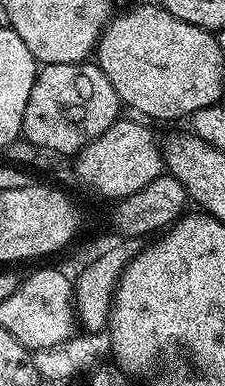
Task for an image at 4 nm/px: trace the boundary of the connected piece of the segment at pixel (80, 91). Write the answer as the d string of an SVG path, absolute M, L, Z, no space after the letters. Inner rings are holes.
M58 63L43 66L34 79L22 137L41 147L51 147L65 155L76 155L121 116L120 96L110 87L110 79L95 63Z

